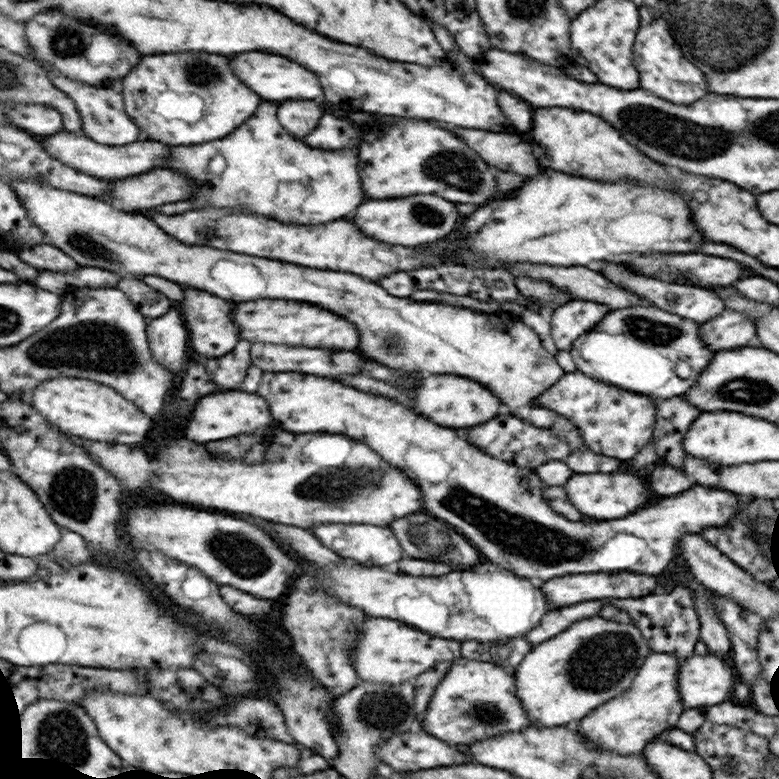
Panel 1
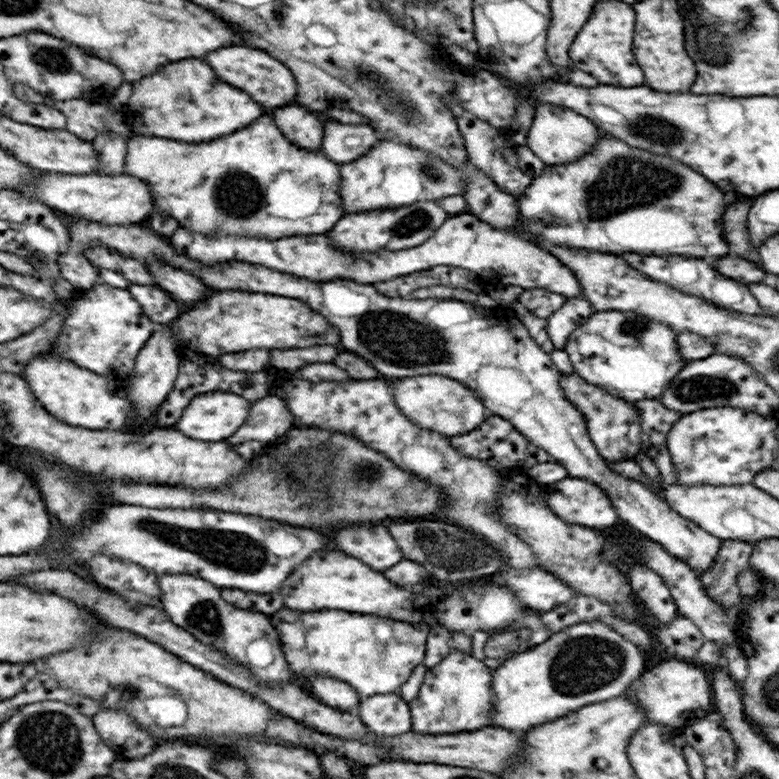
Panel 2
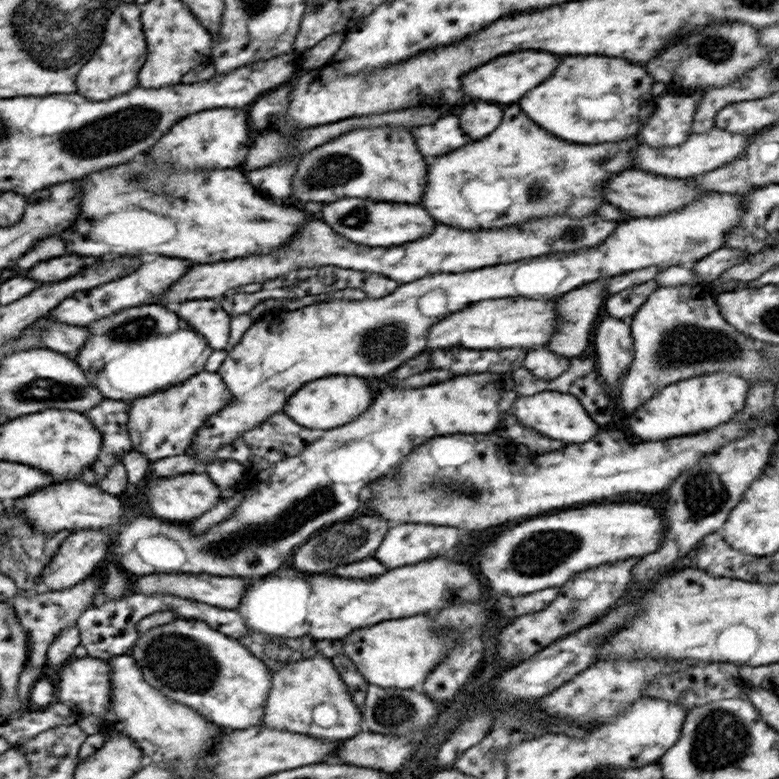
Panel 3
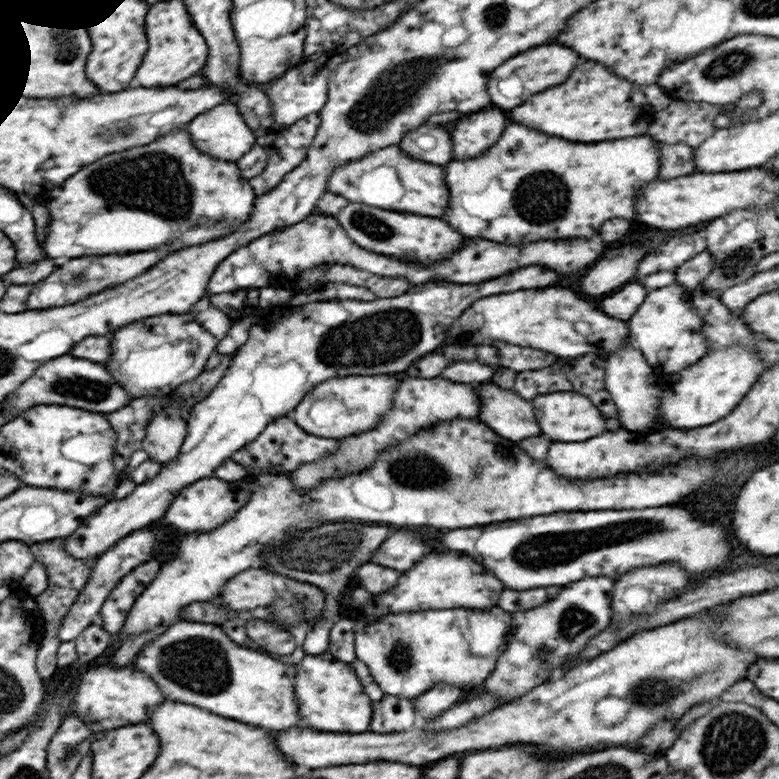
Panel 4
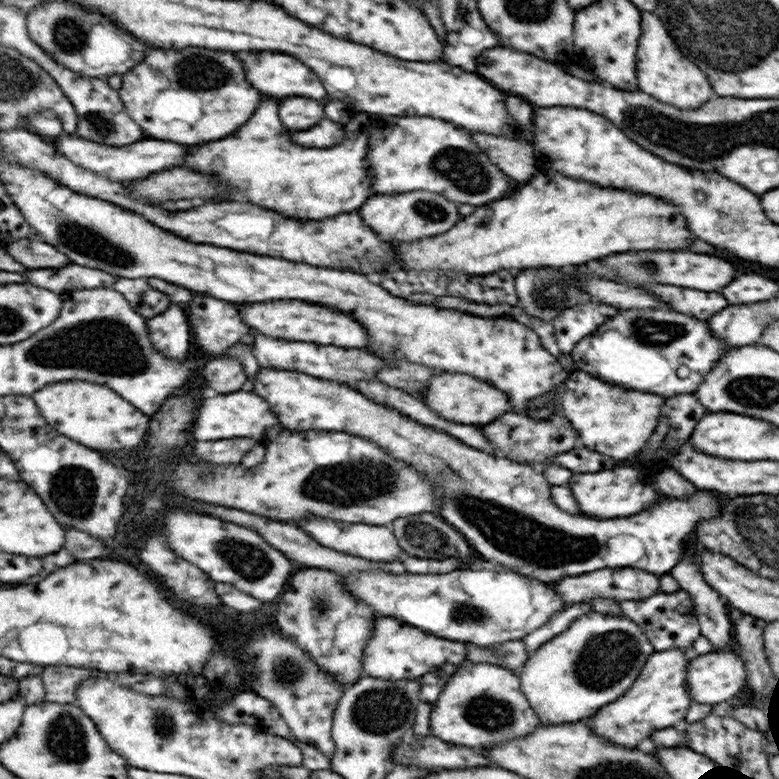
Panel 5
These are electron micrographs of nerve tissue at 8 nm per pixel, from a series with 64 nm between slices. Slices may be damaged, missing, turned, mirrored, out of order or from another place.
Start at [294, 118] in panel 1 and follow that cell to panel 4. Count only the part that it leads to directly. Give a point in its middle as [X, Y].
[477, 133]

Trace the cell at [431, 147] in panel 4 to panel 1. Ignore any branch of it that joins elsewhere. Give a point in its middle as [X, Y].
[333, 135]

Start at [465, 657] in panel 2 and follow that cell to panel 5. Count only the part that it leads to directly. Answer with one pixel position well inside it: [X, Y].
[481, 705]

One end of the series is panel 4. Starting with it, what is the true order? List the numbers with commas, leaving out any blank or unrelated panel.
4, 2, 3, 1, 5

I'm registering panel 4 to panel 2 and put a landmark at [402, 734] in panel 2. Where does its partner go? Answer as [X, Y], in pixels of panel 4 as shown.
[376, 734]

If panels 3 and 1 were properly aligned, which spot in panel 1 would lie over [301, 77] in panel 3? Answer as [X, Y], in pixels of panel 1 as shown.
[477, 77]

